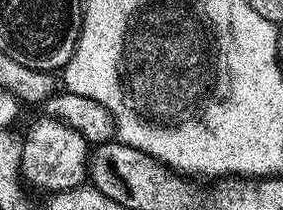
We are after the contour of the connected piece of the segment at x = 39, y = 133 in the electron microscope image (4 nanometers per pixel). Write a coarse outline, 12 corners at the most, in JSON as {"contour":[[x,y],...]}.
{"contour":[[41,117],[21,140],[20,175],[38,191],[83,186],[88,144]]}

